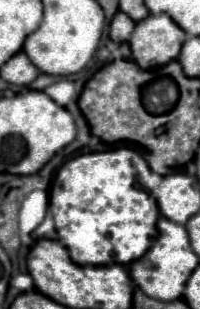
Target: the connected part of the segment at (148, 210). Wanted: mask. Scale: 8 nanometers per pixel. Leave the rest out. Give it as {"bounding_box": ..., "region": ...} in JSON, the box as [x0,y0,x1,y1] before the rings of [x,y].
{"bounding_box":[50,149,160,265],"region":[[[114,149],[78,155],[66,161],[56,173],[50,189],[50,213],[58,231],[58,241],[70,251],[70,257],[78,265],[112,265],[112,263],[132,263],[140,259],[154,243],[158,229],[156,221],[160,217],[154,179],[146,161],[132,149]]]}

